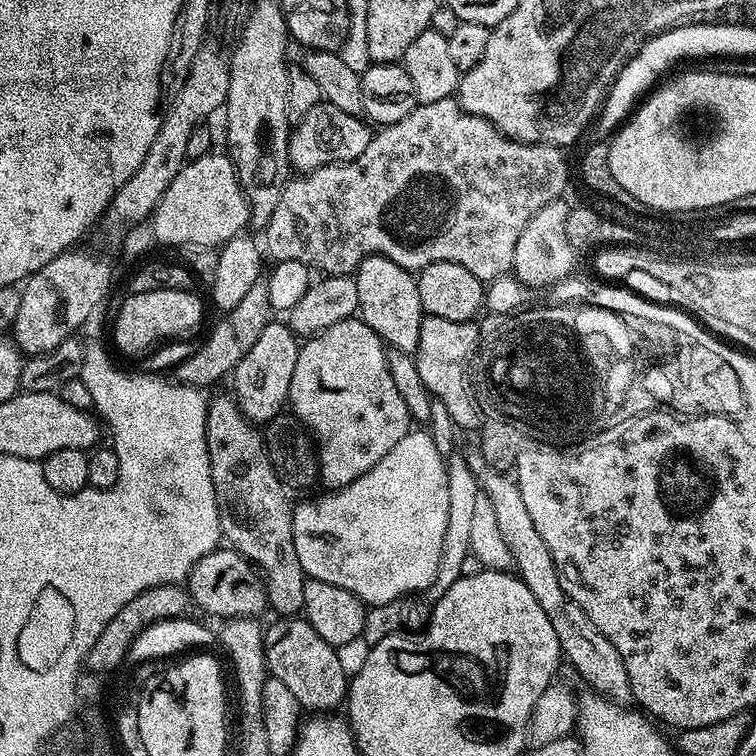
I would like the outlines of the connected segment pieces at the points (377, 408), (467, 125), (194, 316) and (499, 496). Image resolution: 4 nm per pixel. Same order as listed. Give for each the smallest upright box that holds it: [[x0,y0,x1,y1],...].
[[288,318,414,490],[262,98,568,282],[112,290,204,356],[478,471,633,706]]

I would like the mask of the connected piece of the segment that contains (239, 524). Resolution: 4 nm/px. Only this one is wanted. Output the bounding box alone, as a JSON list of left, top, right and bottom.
[206,395,305,618]

